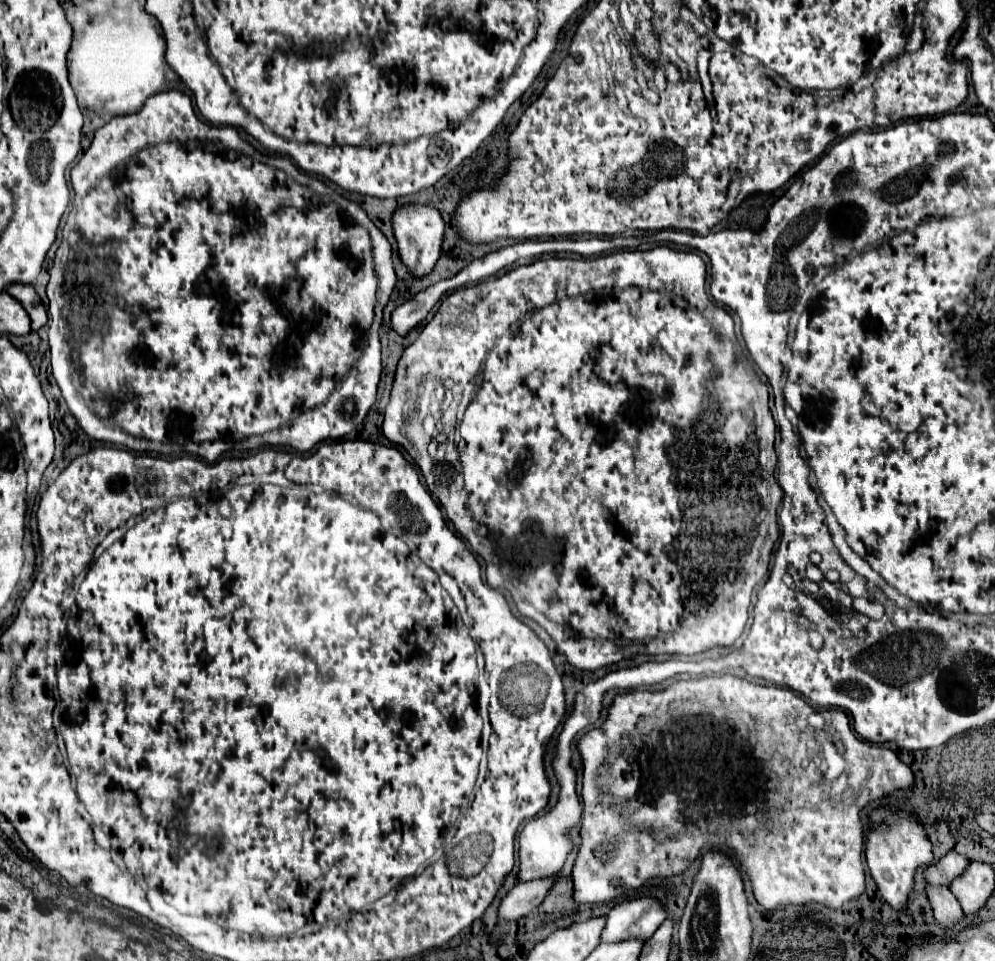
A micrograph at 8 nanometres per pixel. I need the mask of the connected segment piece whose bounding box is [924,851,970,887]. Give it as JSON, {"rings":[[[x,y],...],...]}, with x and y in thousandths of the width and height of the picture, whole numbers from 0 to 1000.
{"rings":[[[955,886],[945,898],[931,902],[931,904],[929,904],[929,913],[931,913],[931,917],[933,917],[935,921],[955,923],[955,919],[957,919],[961,913],[965,913],[965,911],[971,908],[973,900],[975,900],[975,896],[973,896],[971,892]]]}

